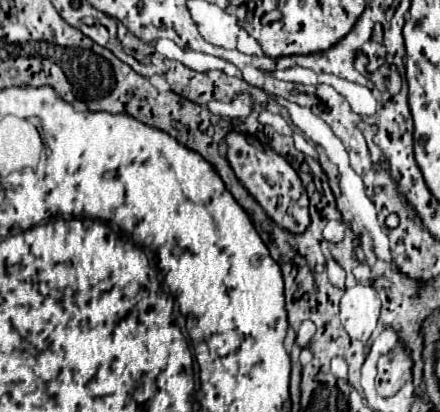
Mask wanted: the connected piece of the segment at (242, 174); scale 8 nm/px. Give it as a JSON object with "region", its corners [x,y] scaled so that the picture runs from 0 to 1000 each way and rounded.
{"region":[[[530,318],[511,333],[511,342],[520,352],[516,391],[525,396],[539,434],[584,483],[598,512],[657,566],[689,566],[702,551],[702,483],[675,415],[652,396],[652,386],[611,362],[611,352],[598,352],[580,333],[552,323]]]}

